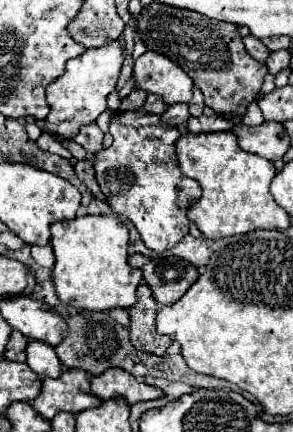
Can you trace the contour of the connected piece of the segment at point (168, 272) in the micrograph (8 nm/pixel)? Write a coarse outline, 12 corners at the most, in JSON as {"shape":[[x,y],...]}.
{"shape":[[128,257],[154,293],[170,305],[198,279],[182,259]]}

